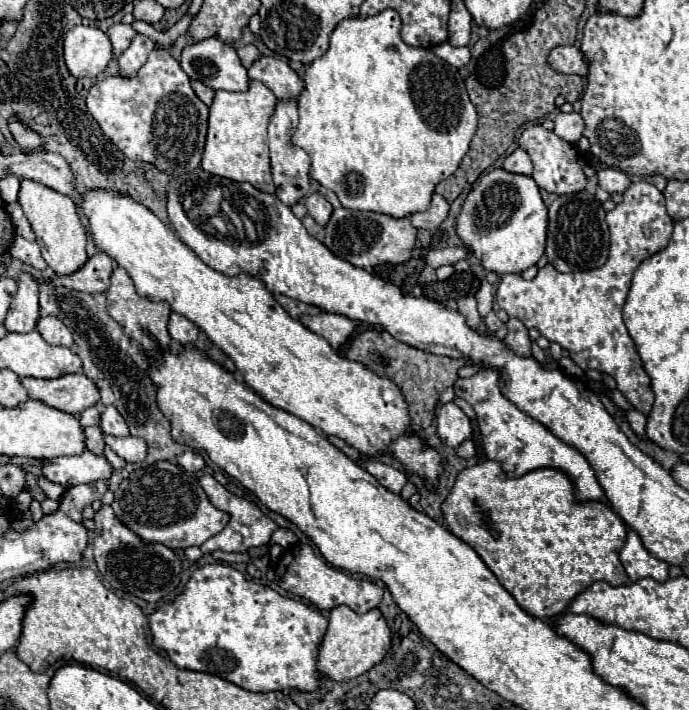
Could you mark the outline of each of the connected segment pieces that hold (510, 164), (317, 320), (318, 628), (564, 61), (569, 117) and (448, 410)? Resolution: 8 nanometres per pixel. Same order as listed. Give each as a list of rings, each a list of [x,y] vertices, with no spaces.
[[[516,148],[506,160],[504,160],[504,170],[508,172],[514,172],[514,174],[526,174],[530,176],[532,174],[532,160],[530,156],[526,154],[526,150],[522,148]]]
[[[320,312],[316,316],[304,314],[300,322],[306,328],[310,328],[314,334],[326,338],[326,342],[330,342],[330,346],[334,348],[340,348],[356,328],[356,324],[350,318],[342,314],[330,314],[330,312]]]
[[[214,562],[196,568],[184,590],[170,604],[164,604],[150,614],[148,622],[152,644],[164,650],[182,670],[208,672],[250,692],[274,692],[286,688],[312,692],[318,688],[318,644],[326,632],[328,620],[304,602],[282,596],[268,586],[256,584],[254,580],[246,580],[242,572],[228,564]]]
[[[556,46],[550,50],[548,66],[560,74],[576,74],[586,78],[588,76],[588,60],[584,52],[576,46]]]
[[[560,112],[554,118],[554,134],[560,136],[562,140],[576,144],[580,140],[582,132],[584,132],[584,120],[578,112],[570,112],[570,114]]]
[[[446,402],[438,408],[436,428],[438,428],[438,438],[446,446],[452,446],[452,448],[460,446],[472,434],[472,426],[470,426],[468,416],[454,402]]]

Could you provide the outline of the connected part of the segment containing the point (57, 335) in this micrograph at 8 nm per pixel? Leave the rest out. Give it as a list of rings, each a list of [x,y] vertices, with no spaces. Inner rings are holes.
[[[46,316],[46,318],[40,318],[38,320],[38,332],[42,334],[42,338],[48,342],[48,344],[54,344],[54,346],[74,346],[74,340],[72,340],[72,332],[68,326],[64,326],[58,318],[54,316]]]

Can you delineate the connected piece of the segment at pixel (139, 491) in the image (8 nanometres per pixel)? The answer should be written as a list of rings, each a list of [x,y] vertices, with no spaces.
[[[154,462],[136,468],[126,480],[120,482],[110,504],[116,518],[128,526],[146,544],[164,544],[172,550],[202,546],[208,538],[218,534],[230,520],[230,514],[214,508],[198,482],[198,474],[182,470],[174,462]]]

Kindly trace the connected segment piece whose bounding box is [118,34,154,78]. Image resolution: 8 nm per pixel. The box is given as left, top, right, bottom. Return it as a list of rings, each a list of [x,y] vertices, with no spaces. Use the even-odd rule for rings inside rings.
[[[138,34],[132,40],[130,48],[118,56],[118,74],[122,74],[124,78],[132,78],[140,70],[140,66],[146,62],[146,58],[152,50],[154,50],[154,42],[150,42],[150,38],[146,38],[146,36]]]

